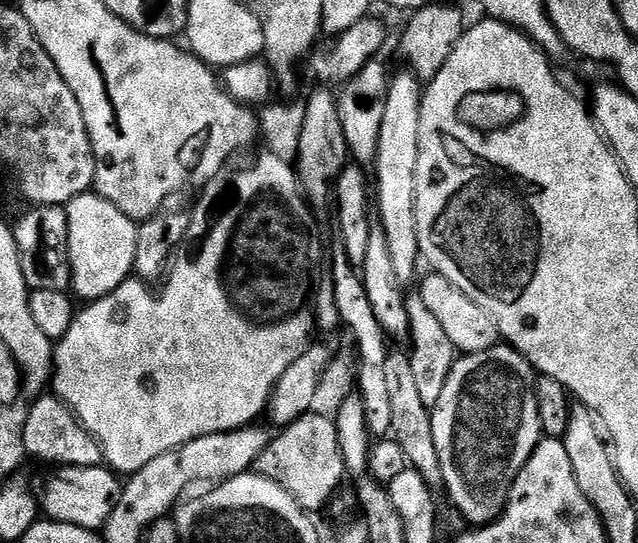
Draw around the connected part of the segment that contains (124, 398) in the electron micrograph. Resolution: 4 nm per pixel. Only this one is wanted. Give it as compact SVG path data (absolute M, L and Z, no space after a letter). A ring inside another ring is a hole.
M269 152L262 153L261 158L253 160L249 166L244 166L241 170L232 170L233 168L225 169L223 172L215 174L208 183L199 191L200 199L196 202L196 207L191 207L191 218L188 223L188 235L184 237L184 243L175 251L174 257L170 263L170 269L163 279L162 285L159 287L160 294L151 294L149 287L139 280L129 280L123 282L118 288L114 288L114 292L110 292L105 298L98 298L87 303L85 310L81 309L77 313L76 318L72 321L70 332L66 332L66 336L62 336L55 343L54 357L52 360L52 376L50 379L51 389L54 391L57 398L61 398L70 409L76 418L83 424L84 427L90 431L96 438L96 442L100 445L100 450L104 454L104 462L117 475L127 476L138 472L142 468L146 468L146 464L150 464L150 460L154 460L154 456L162 456L166 452L178 449L179 446L184 446L190 440L198 440L198 436L210 436L211 434L224 434L227 430L240 430L243 426L253 425L257 421L256 418L265 413L268 408L268 401L272 395L272 389L278 384L278 380L282 380L282 372L286 372L286 368L290 368L290 364L294 364L294 360L298 360L298 356L308 349L310 343L313 341L312 330L317 329L316 312L314 309L314 278L312 282L312 262L316 262L320 258L320 242L316 238L312 238L312 229L315 228L316 222L314 211L308 204L308 199L305 198L303 190L300 189L300 177L296 174L295 165L286 160L280 160Z

